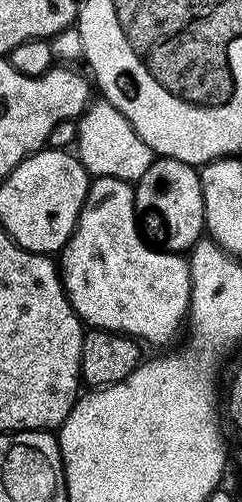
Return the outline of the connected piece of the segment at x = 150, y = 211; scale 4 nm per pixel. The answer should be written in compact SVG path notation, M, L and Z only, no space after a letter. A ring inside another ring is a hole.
M172 158L155 160L135 186L135 208L142 222L142 233L164 252L186 255L204 237L205 200L196 167Z

